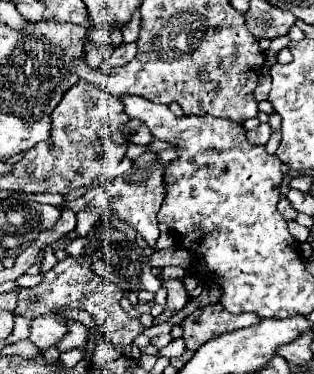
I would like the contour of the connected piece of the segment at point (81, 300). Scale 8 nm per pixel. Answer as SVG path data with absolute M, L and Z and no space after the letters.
M78 256L78 258L66 258L64 262L58 262L52 270L48 270L44 274L42 284L38 284L34 288L20 288L16 314L32 320L40 314L56 314L58 310L64 310L64 308L86 310L88 314L92 314L96 318L98 330L112 340L112 344L116 346L118 352L122 352L122 348L126 344L134 342L134 338L138 334L142 334L144 326L140 324L140 320L132 318L128 312L124 312L124 308L120 306L120 300L122 300L122 290L118 286L114 286L112 282L100 278L98 274L92 274L92 270L88 268L88 258Z

